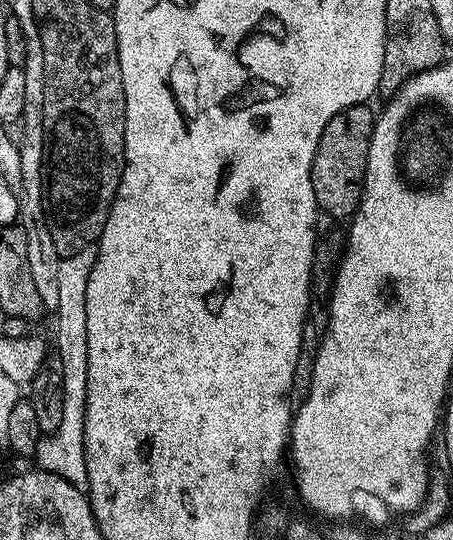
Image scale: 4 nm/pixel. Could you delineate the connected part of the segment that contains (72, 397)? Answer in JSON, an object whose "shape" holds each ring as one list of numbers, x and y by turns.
{"shape":[[94,244,84,246,84,250,76,250,76,254,71,256,63,256,60,260,60,271,57,277,58,302,56,308,52,311,52,318,54,318,54,344,52,340,52,348,56,353,56,359,62,370,62,385,64,386,64,410,60,417,60,426,56,426,56,430,49,434,43,435,42,440,38,444,38,448,34,451,33,459,38,460,37,467,44,472,51,472,60,478,64,478,64,482,72,482,72,486,86,490,88,489,88,466,86,465,86,455,84,454,84,410,86,409,86,399,88,398,88,313,87,313,87,295,88,295,88,274,92,274,92,266,96,266,96,258,98,257,98,250]]}

